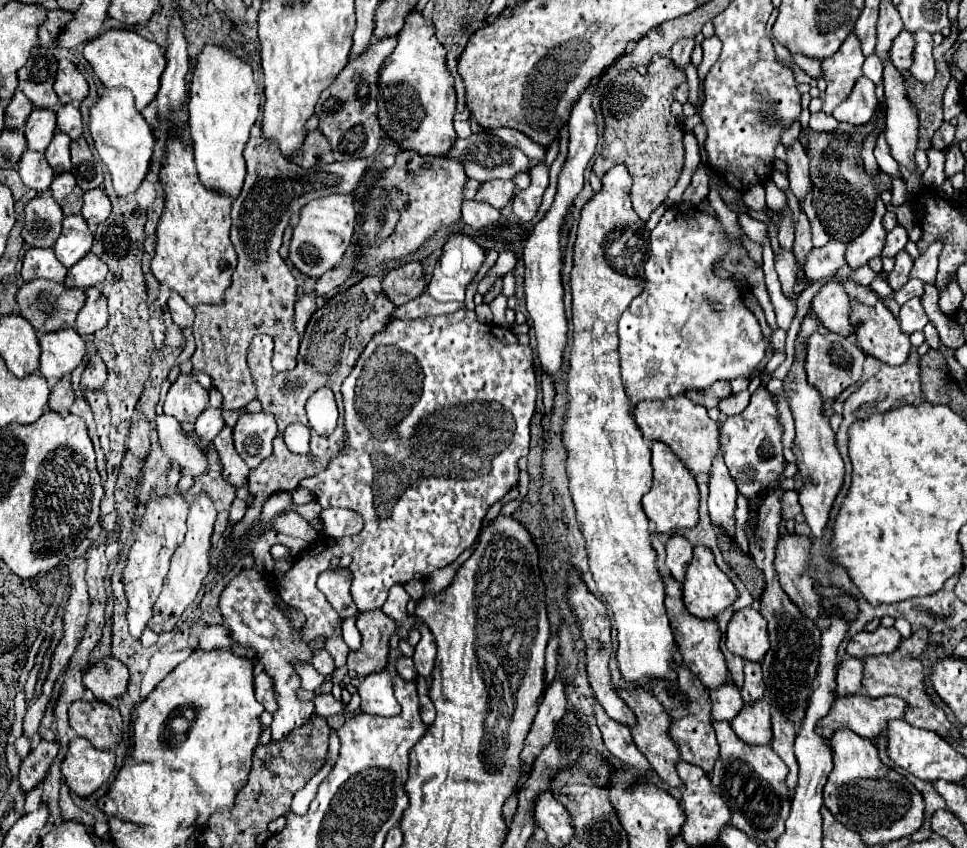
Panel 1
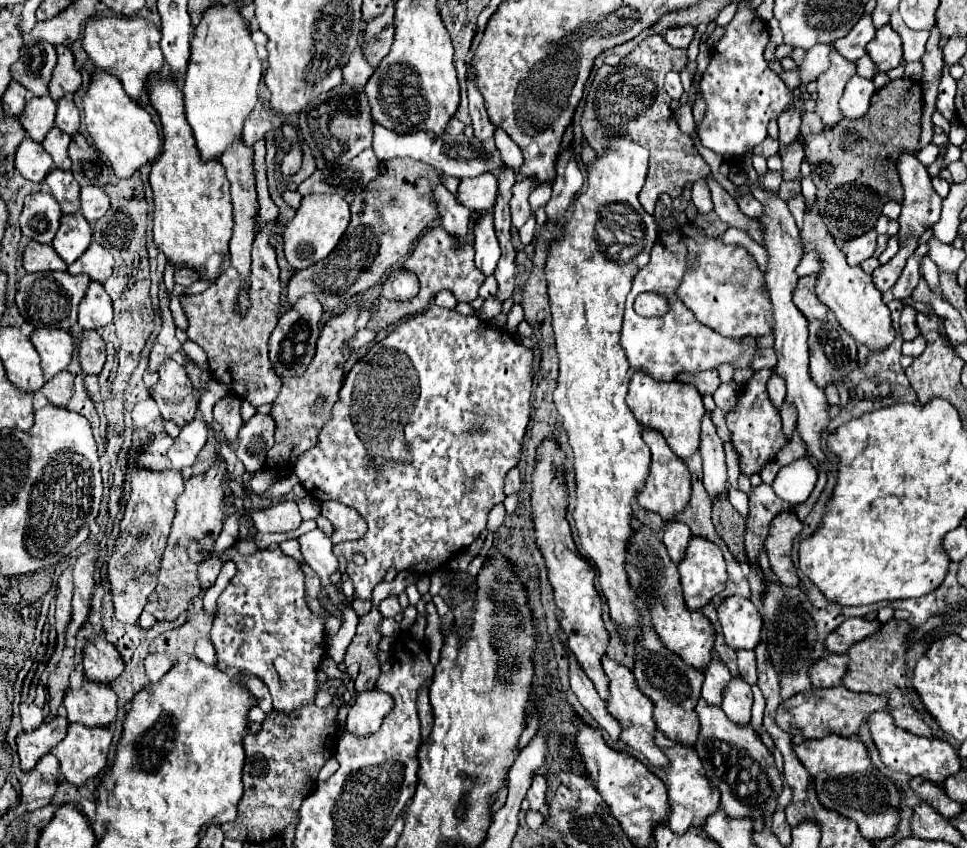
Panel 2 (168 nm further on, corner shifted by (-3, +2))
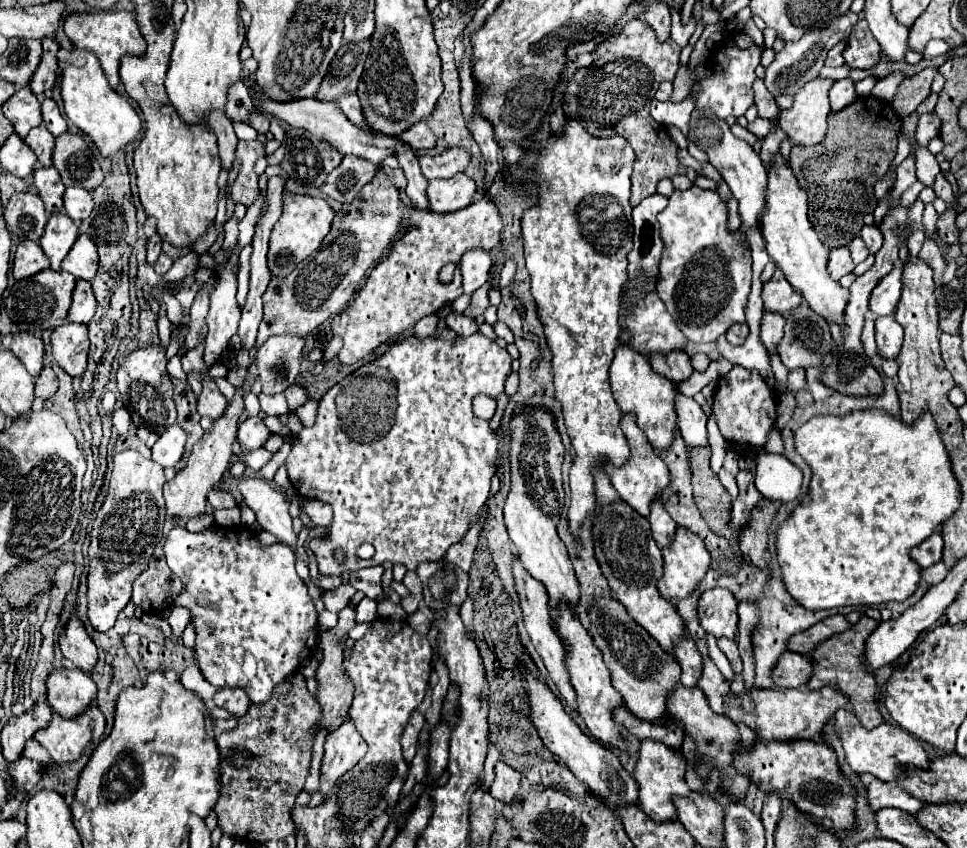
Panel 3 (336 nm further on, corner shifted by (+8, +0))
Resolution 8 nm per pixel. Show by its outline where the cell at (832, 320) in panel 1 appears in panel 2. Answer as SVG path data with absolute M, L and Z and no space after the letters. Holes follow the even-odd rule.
M807 275L799 279L799 287L795 289L795 305L799 307L799 311L807 317L807 319L827 319L827 315L831 313L825 303L819 301L817 293L815 293L815 285L817 285L817 277L815 275Z

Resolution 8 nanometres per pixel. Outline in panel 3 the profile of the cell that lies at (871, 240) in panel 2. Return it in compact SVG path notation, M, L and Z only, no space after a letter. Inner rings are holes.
M838 247L838 249L832 249L830 251L830 257L828 257L828 273L834 281L840 281L844 275L852 273L854 269L854 263L850 259L850 253L848 253L848 247Z

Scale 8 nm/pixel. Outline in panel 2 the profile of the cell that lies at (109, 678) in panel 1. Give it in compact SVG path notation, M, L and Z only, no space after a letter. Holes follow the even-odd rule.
M95 637L87 643L83 649L83 665L85 677L103 685L115 681L125 669L121 655L115 651L115 647L111 647L111 643L105 641L105 637Z

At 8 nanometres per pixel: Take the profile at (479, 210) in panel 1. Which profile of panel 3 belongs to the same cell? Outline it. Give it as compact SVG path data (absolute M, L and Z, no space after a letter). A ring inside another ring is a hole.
M468 251L462 257L460 271L462 271L462 289L466 295L472 295L480 289L490 277L490 255L484 251Z

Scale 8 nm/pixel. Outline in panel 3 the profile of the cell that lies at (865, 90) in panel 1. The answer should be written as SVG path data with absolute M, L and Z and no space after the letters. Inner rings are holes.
M838 79L834 81L834 85L828 91L830 97L830 107L832 111L840 111L846 105L850 105L852 101L856 101L856 91L854 91L854 81L852 79Z

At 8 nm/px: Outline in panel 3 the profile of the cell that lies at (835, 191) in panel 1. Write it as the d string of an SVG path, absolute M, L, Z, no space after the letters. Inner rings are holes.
M858 97L852 105L846 109L832 113L828 119L828 133L826 141L822 145L814 147L792 147L790 153L790 167L798 179L798 185L808 193L808 217L818 233L820 241L828 249L844 247L854 237L860 235L864 227L864 215L872 213L876 209L876 197L874 197L874 183L884 177L888 171L894 155L896 155L896 141L900 135L900 117L886 101L878 101L874 97Z

